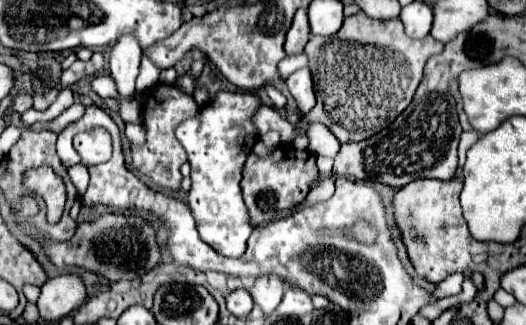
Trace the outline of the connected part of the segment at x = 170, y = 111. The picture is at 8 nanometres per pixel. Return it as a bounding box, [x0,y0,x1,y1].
[131,83,199,191]

